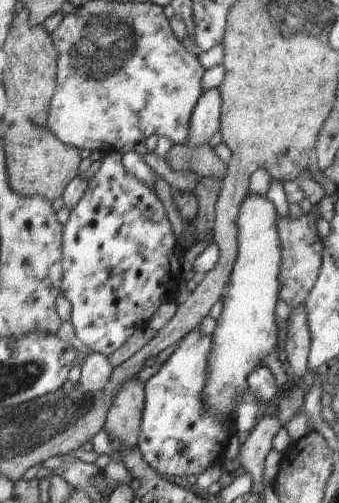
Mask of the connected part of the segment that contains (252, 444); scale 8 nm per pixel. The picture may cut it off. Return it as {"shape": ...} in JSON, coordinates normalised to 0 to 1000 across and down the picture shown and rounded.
{"shape":[[[785,825],[761,835],[726,879],[711,881],[699,907],[708,936],[732,938],[746,958],[776,954],[779,915],[802,895],[802,871],[832,849],[811,825]]]}

